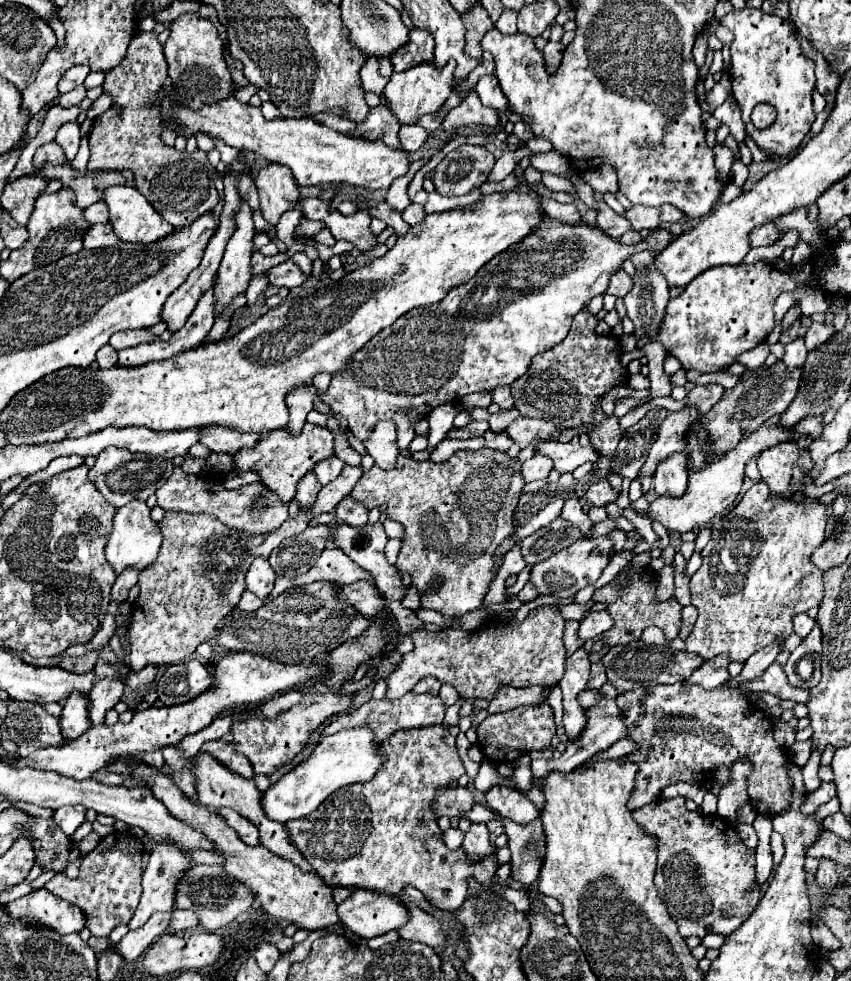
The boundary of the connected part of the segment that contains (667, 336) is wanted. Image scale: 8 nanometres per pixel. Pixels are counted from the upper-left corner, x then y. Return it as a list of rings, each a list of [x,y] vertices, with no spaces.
[[[768,262],[710,268],[692,280],[678,298],[670,300],[656,340],[662,342],[668,354],[676,356],[686,370],[726,370],[742,352],[766,340],[774,328],[774,300],[782,292],[796,288],[788,272],[772,270]]]

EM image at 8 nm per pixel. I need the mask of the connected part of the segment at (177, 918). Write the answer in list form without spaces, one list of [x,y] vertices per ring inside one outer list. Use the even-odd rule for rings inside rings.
[[[176,910],[172,916],[170,932],[178,934],[178,932],[184,932],[184,930],[196,928],[196,926],[198,926],[198,916],[192,910]]]

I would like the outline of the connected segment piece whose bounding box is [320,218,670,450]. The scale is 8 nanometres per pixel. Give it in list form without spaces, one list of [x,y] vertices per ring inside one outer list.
[[[544,218],[544,224],[540,224],[534,236],[526,236],[520,244],[514,244],[514,248],[494,256],[470,282],[452,288],[442,302],[406,312],[392,324],[392,328],[384,328],[376,340],[368,340],[368,344],[348,360],[346,368],[332,376],[332,382],[320,400],[348,420],[350,432],[360,442],[372,430],[372,424],[394,418],[398,448],[406,450],[416,436],[414,426],[436,406],[458,404],[462,396],[470,392],[491,392],[498,386],[510,386],[524,376],[532,358],[562,342],[568,336],[574,316],[594,296],[606,292],[610,276],[622,268],[624,260],[640,250],[662,250],[668,240],[668,230],[660,228],[638,246],[622,246],[618,240],[588,224],[568,226]]]

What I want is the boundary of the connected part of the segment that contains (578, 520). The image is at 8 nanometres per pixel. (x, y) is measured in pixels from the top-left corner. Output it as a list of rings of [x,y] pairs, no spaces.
[[[568,500],[568,502],[564,504],[562,518],[568,520],[568,522],[574,522],[574,524],[582,530],[582,534],[584,534],[586,538],[592,538],[592,526],[594,526],[594,524],[590,522],[588,514],[582,510],[582,504],[580,504],[578,500]]]

